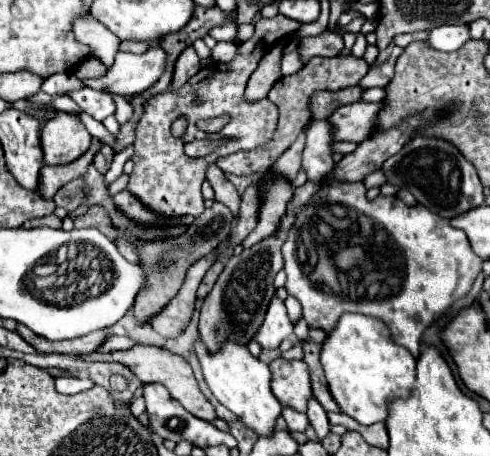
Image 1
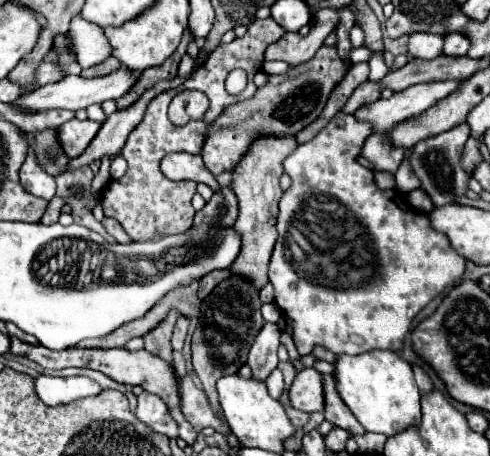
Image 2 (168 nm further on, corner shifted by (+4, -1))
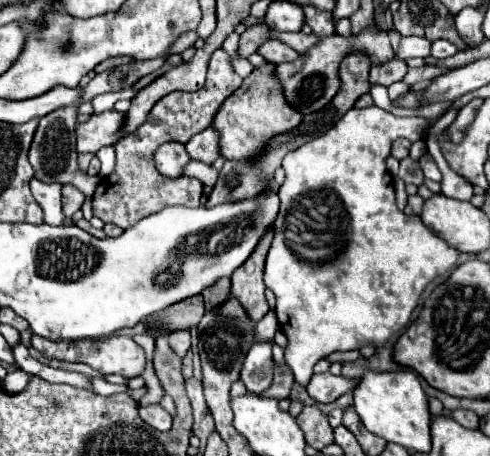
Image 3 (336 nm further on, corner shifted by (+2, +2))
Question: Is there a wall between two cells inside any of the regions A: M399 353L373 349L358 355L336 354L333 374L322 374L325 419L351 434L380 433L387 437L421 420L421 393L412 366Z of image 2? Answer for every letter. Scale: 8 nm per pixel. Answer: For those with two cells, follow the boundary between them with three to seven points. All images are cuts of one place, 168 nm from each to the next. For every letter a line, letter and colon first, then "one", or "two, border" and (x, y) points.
A: two, border (333, 374), (334, 386), (341, 400), (365, 431)

